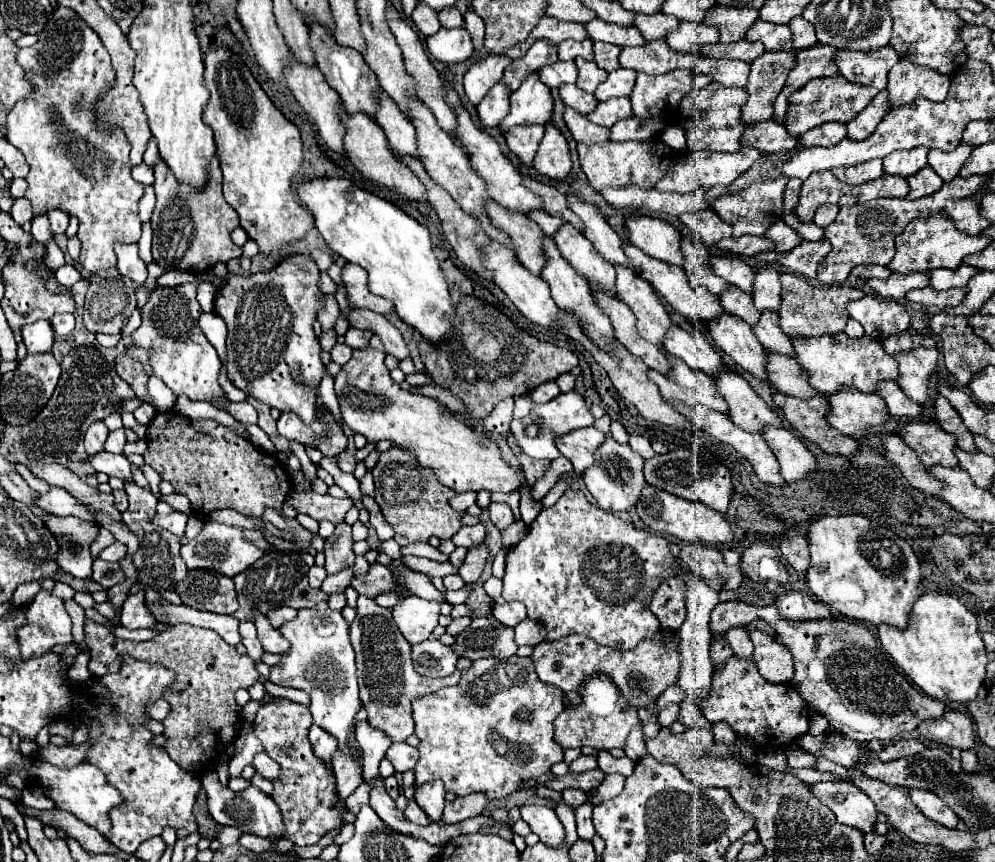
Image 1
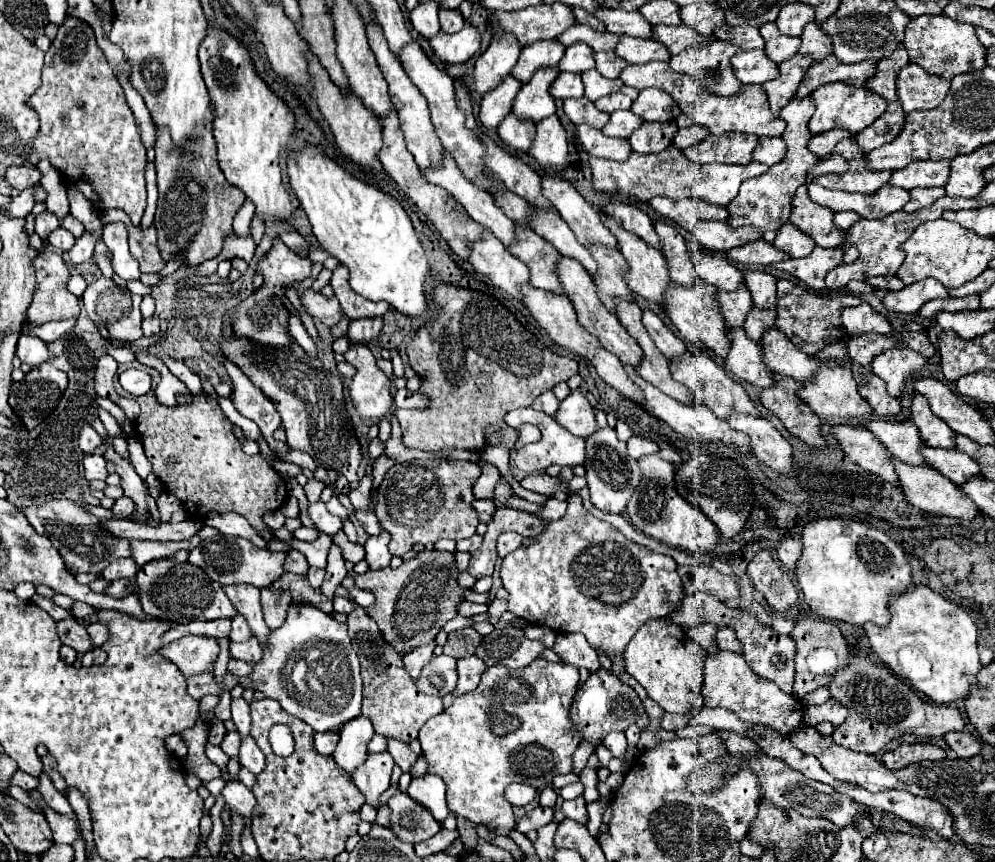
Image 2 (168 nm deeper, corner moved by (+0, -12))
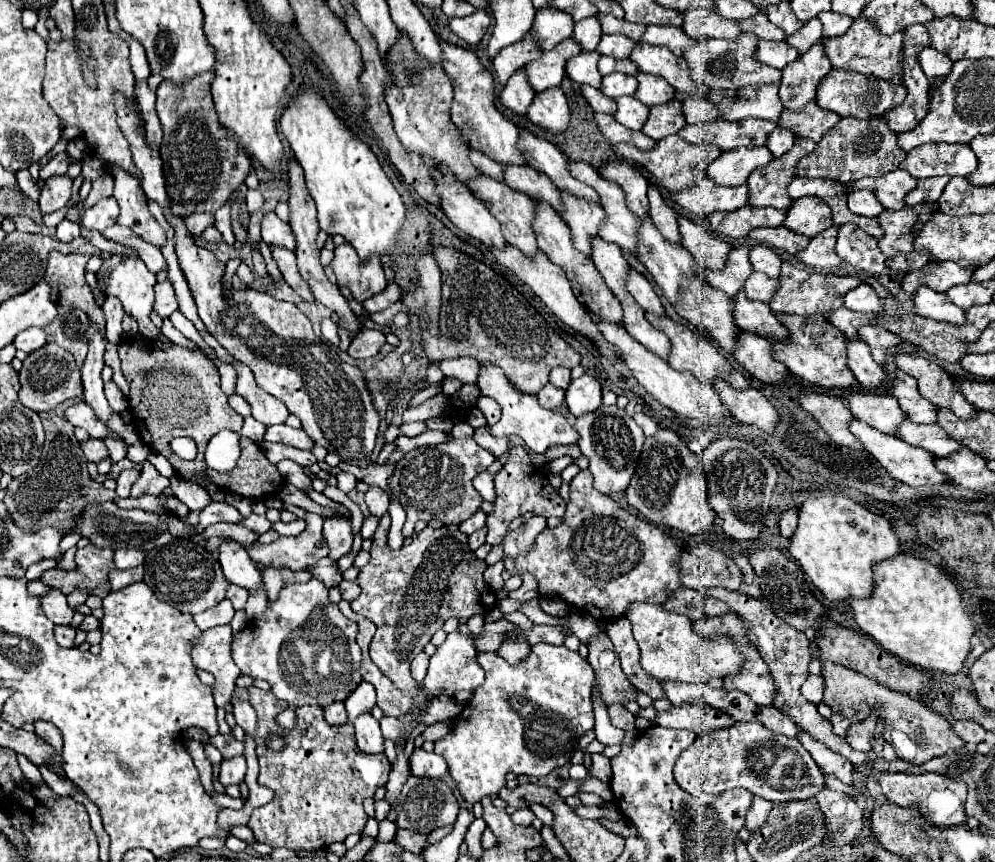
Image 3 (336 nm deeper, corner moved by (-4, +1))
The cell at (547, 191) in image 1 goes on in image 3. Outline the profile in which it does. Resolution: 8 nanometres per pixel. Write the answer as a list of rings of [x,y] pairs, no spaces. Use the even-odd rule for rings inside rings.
[[[439,38],[439,44],[443,50],[443,70],[449,76],[455,92],[451,120],[461,130],[463,140],[471,148],[483,152],[485,156],[493,158],[499,164],[519,164],[519,166],[527,164],[515,146],[519,138],[519,128],[495,108],[495,84],[493,84],[491,72],[479,62],[475,52],[449,44],[441,38]]]

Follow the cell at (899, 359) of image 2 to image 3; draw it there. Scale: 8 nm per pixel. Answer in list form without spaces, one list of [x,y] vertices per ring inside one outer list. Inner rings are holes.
[[[867,324],[867,326],[859,326],[857,328],[859,338],[863,338],[869,348],[871,348],[871,356],[877,364],[883,364],[887,358],[889,348],[895,348],[901,344],[901,338],[889,330],[885,330],[883,326],[877,324]]]

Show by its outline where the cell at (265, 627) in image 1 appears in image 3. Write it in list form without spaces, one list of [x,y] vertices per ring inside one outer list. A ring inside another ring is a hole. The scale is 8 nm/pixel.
[[[223,540],[221,546],[219,546],[219,562],[221,562],[223,574],[229,582],[233,582],[237,586],[243,586],[247,590],[259,588],[261,574],[253,566],[247,550],[241,544],[237,544],[233,540],[229,540],[229,542]]]

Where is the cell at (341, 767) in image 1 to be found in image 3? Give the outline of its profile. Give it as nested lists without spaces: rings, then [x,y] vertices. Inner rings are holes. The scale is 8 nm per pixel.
[[[361,682],[357,690],[349,694],[349,698],[345,700],[345,706],[349,712],[349,724],[353,724],[353,718],[357,718],[357,714],[363,714],[365,710],[371,710],[375,706],[373,686],[369,686],[369,682]]]

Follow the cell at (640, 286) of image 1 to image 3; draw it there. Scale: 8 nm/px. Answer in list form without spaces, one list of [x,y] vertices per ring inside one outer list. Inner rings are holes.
[[[561,190],[561,204],[563,204],[561,218],[565,220],[565,224],[571,230],[573,246],[579,252],[591,256],[589,236],[599,232],[599,226],[605,220],[603,208],[597,202],[589,202],[587,198],[579,198],[565,190]]]

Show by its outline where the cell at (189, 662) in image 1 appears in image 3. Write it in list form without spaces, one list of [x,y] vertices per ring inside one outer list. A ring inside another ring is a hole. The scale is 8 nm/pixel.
[[[49,590],[45,596],[41,596],[41,608],[53,624],[71,624],[71,618],[75,614],[75,610],[67,604],[65,594],[59,590]]]

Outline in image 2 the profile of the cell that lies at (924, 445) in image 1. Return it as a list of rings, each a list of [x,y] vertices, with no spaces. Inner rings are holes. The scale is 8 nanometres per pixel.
[[[871,421],[865,425],[881,443],[903,463],[911,465],[925,465],[925,457],[921,453],[923,437],[919,435],[917,427],[911,421]]]

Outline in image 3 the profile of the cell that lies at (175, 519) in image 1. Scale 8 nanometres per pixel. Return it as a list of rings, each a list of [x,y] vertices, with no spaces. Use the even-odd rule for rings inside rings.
[[[211,502],[201,512],[201,526],[211,526],[211,524],[217,524],[217,522],[237,524],[241,520],[245,520],[245,518],[239,514],[239,510],[229,506],[227,502]]]

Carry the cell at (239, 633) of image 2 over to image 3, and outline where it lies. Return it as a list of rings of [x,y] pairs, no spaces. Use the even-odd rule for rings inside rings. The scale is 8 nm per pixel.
[[[229,584],[229,586],[227,586],[225,598],[229,598],[229,600],[233,602],[233,608],[235,608],[235,610],[243,610],[243,608],[245,608],[247,596],[249,596],[249,592],[247,592],[245,588],[235,586],[235,584]]]

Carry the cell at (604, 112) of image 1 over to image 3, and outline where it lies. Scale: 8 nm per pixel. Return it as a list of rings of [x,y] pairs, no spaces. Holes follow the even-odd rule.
[[[621,96],[617,102],[617,114],[615,120],[631,130],[641,130],[649,118],[649,108],[641,104],[635,96]]]

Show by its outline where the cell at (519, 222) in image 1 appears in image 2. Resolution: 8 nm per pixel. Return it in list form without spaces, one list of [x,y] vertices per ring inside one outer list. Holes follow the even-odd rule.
[[[445,153],[445,167],[439,167],[437,171],[423,171],[423,175],[425,175],[425,179],[429,181],[429,183],[433,183],[433,185],[439,185],[439,187],[443,187],[443,189],[447,189],[465,209],[467,209],[467,213],[473,217],[473,219],[477,219],[477,223],[481,223],[483,227],[487,227],[505,247],[509,247],[509,245],[513,245],[513,243],[517,243],[517,233],[515,233],[515,223],[497,207],[497,203],[495,203],[495,199],[489,195],[489,193],[485,193],[485,191],[481,191],[481,189],[477,189],[473,183],[469,183],[463,175],[461,175],[461,171],[459,171],[459,167],[453,163],[453,157],[449,155],[449,153]]]

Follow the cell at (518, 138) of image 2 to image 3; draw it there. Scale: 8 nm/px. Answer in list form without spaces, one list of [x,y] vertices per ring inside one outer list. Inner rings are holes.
[[[525,68],[517,70],[517,74],[513,74],[509,78],[509,82],[505,84],[505,88],[501,92],[503,106],[507,106],[509,110],[517,112],[519,116],[525,116],[525,112],[527,112],[529,104],[533,102],[533,98],[535,98],[535,92],[529,88]]]

